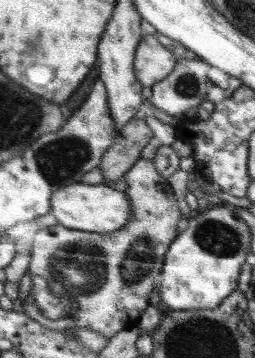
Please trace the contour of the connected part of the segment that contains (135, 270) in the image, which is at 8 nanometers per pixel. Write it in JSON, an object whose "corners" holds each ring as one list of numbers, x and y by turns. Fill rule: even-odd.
{"corners":[[141,158,131,170,125,174,122,181,128,183,128,189,122,191,131,202,133,216,129,224,121,230,110,233,92,233,87,231,71,229,57,223,54,226,40,228,34,235,31,248,30,263,27,268,29,274,41,276,46,279,49,289,54,294,67,296,73,302,73,310,69,313,68,320,46,320,43,316,38,316,38,322,52,330,65,329,90,329,98,331,106,338,117,336,121,330,134,327,142,313,148,308,148,298,154,288,154,278,164,270,164,254,169,250,170,245,176,238,178,230,178,220,182,214,178,212,176,196,172,192,172,186,168,184,166,176,156,172,154,160]]}

